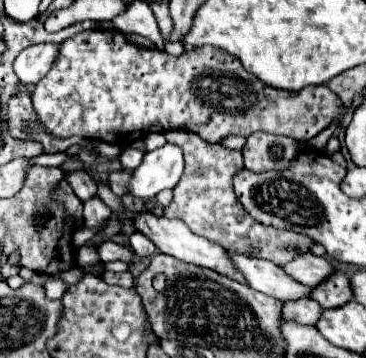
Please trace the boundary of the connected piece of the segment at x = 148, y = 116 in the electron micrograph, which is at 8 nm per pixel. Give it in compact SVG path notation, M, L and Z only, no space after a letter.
M87 29L69 41L63 41L51 71L39 81L39 85L35 85L31 99L47 133L55 137L81 135L85 139L107 141L113 145L139 141L141 133L147 135L151 131L169 129L187 129L199 133L211 143L219 143L227 135L249 137L257 131L309 141L341 111L339 97L327 85L309 85L301 91L275 89L249 73L237 57L223 49L207 45L185 51L183 55L169 55L167 51L137 47L117 29Z

